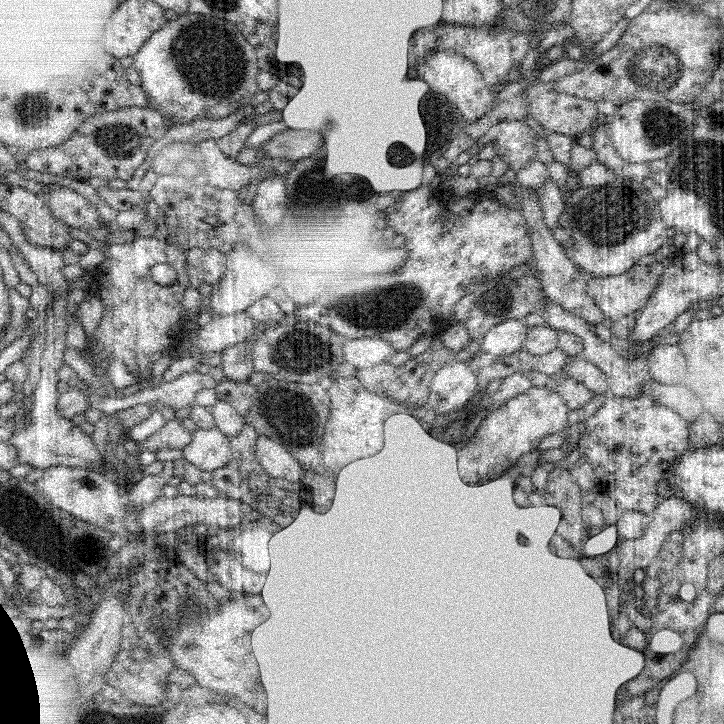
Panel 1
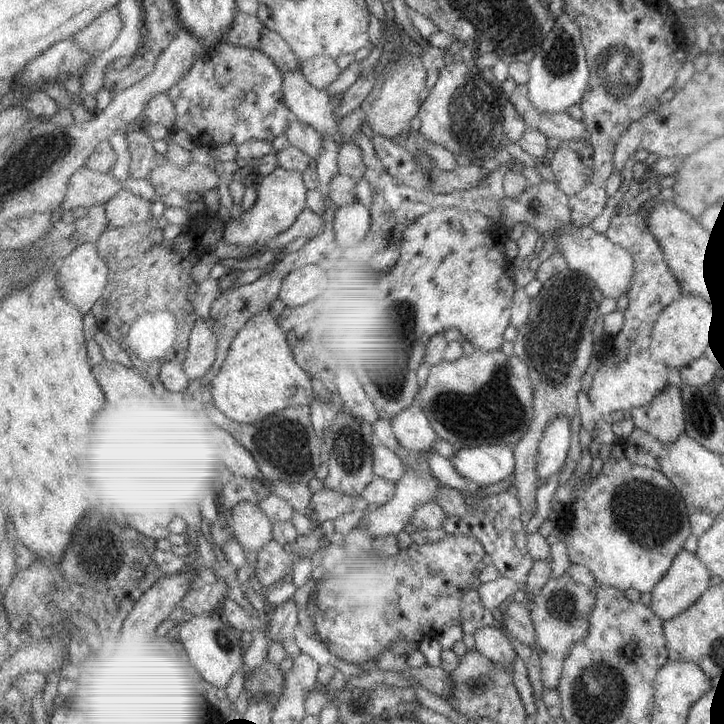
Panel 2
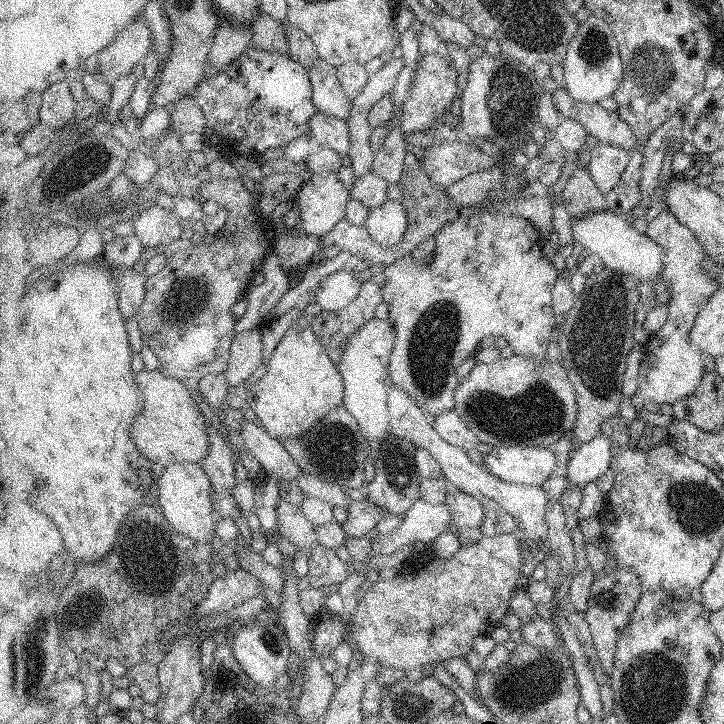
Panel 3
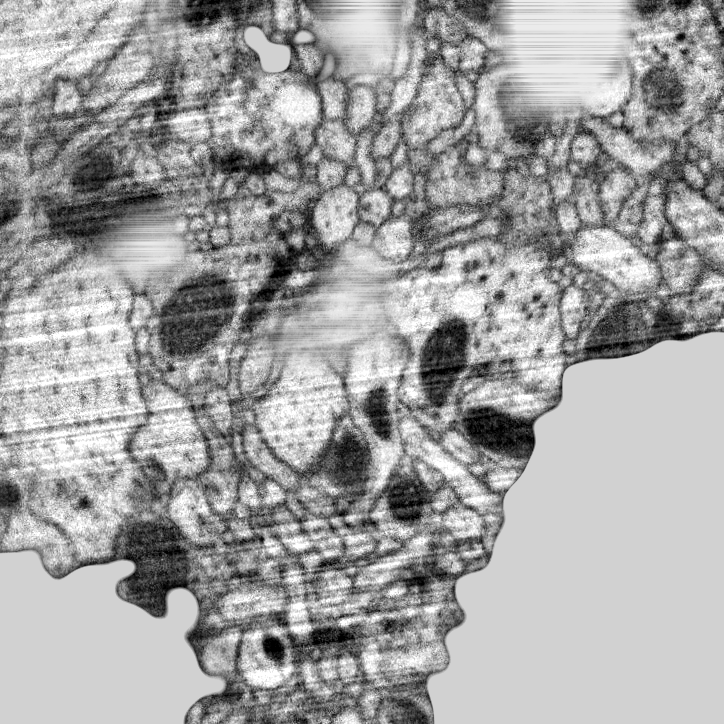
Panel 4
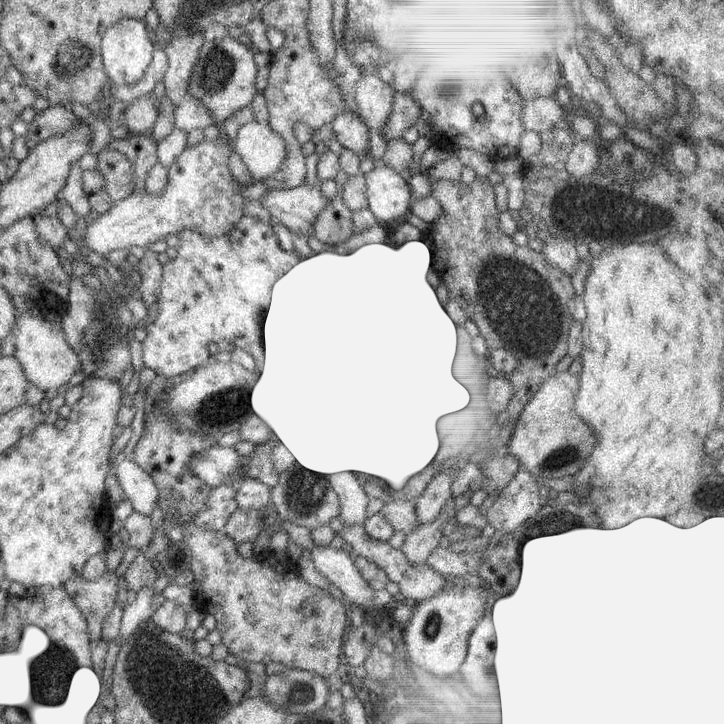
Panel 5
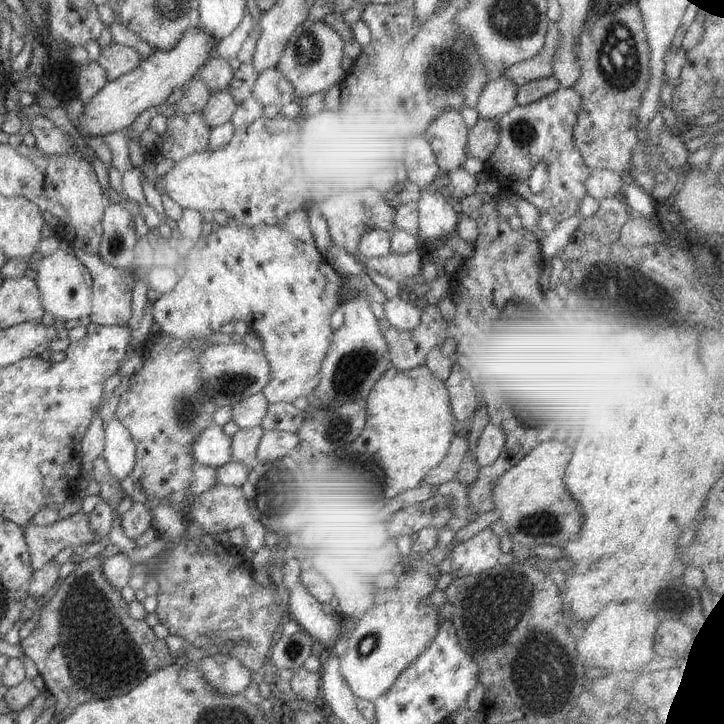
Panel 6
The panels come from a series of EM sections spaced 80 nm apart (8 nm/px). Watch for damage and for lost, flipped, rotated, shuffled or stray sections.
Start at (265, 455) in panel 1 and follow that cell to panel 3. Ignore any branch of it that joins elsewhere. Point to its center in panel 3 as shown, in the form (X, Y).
(265, 447)

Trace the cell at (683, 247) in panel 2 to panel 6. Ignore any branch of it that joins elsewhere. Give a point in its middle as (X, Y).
(113, 107)

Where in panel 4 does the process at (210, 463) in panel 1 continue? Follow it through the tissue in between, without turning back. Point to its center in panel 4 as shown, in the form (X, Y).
(288, 528)

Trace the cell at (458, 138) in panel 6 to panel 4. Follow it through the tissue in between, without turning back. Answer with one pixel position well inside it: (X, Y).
(362, 108)

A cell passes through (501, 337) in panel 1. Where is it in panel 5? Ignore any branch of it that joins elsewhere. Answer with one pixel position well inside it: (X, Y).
(332, 224)

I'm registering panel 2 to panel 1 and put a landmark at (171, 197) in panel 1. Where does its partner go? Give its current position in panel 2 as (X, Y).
(507, 559)

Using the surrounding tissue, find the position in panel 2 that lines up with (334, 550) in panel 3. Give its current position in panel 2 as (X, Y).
(286, 543)

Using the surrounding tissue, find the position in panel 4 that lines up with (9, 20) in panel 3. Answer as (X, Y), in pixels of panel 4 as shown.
(23, 33)

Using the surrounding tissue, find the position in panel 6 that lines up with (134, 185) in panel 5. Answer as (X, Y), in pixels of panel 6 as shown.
(191, 147)

